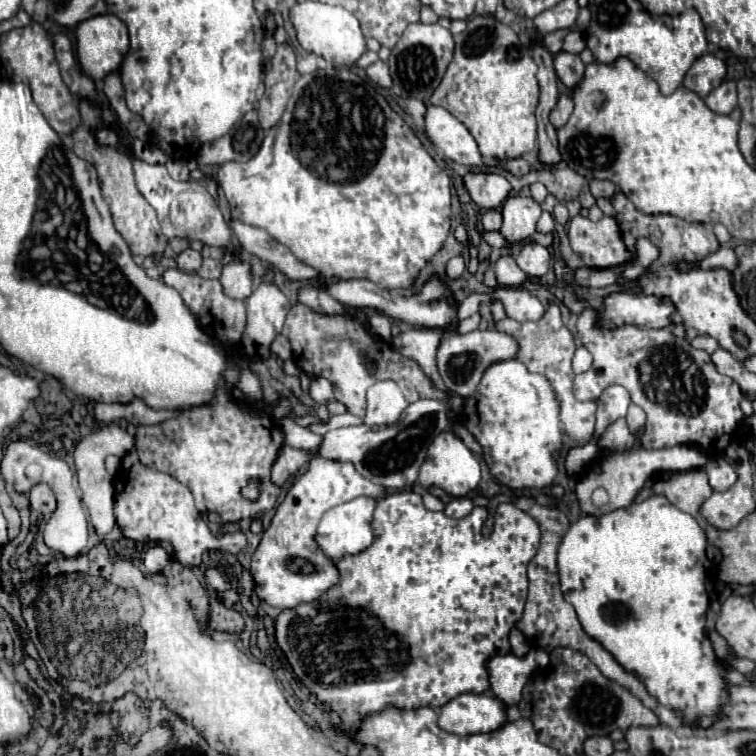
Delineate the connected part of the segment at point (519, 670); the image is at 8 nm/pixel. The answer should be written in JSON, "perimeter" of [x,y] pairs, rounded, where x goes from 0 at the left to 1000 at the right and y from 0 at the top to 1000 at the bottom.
{"perimeter":[[[705,856],[694,869],[681,866],[657,866],[647,872],[644,885],[649,896],[649,914],[671,933],[684,933],[689,927],[689,911],[694,909],[700,893],[710,882],[721,882],[726,866],[716,856]]]}

